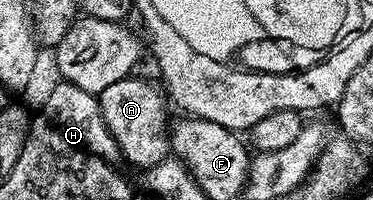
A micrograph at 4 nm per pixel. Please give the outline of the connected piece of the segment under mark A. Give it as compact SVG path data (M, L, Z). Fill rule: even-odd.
M136 74L128 75L120 81L111 83L98 95L102 122L114 138L125 165L147 170L169 159L168 133L170 101L159 83L139 80Z

